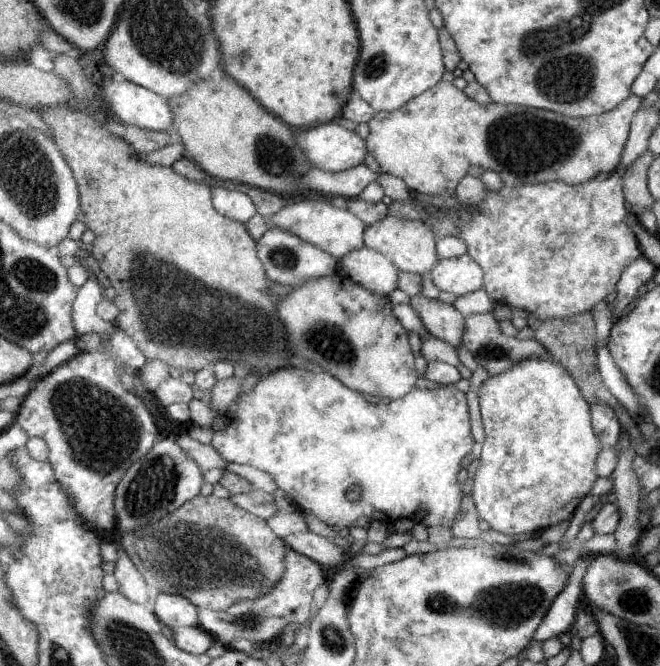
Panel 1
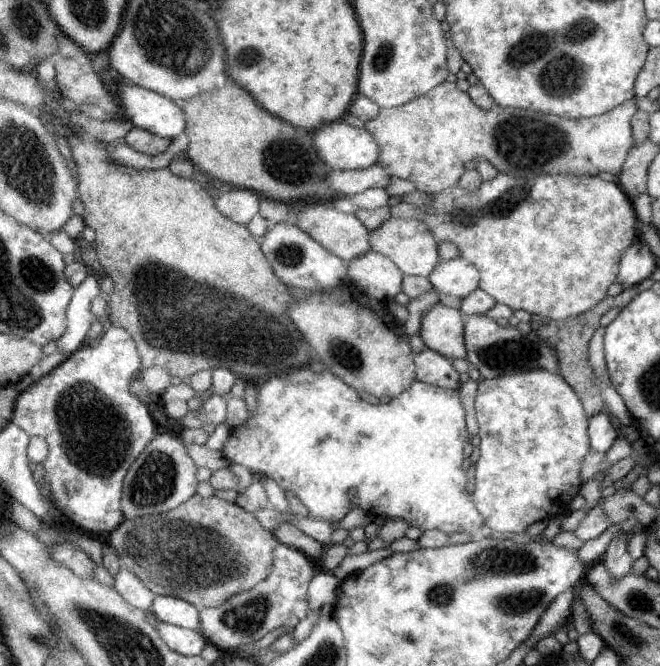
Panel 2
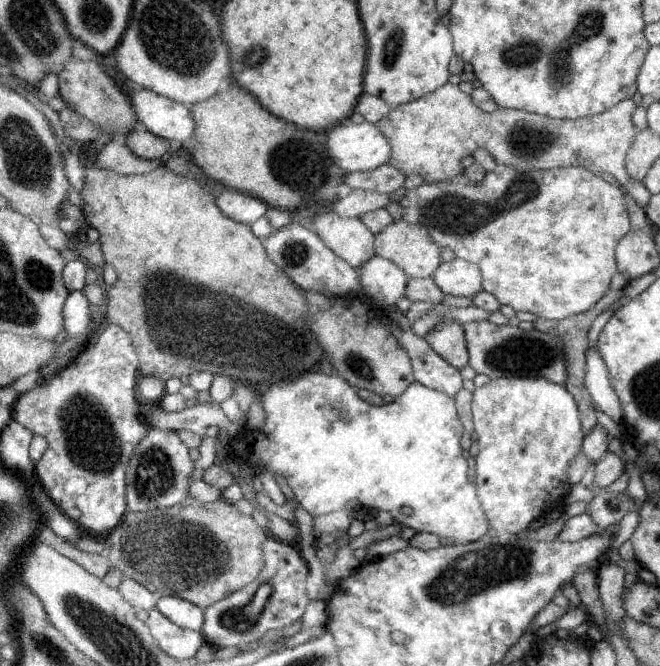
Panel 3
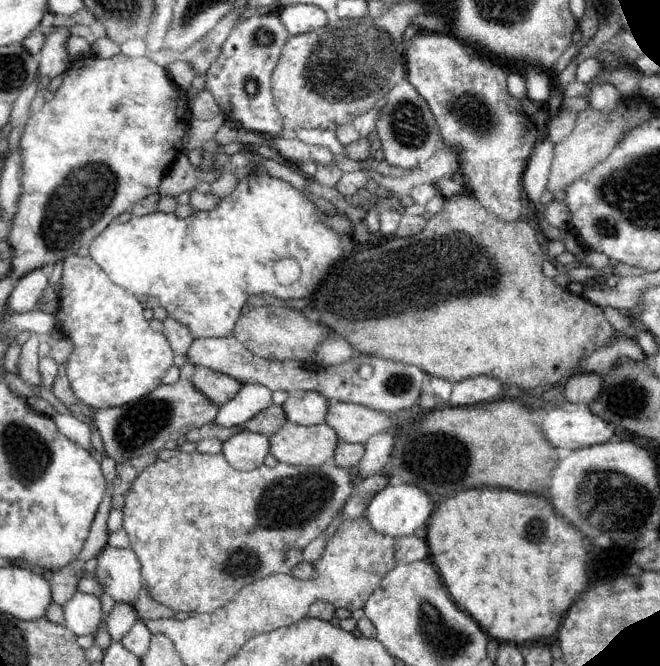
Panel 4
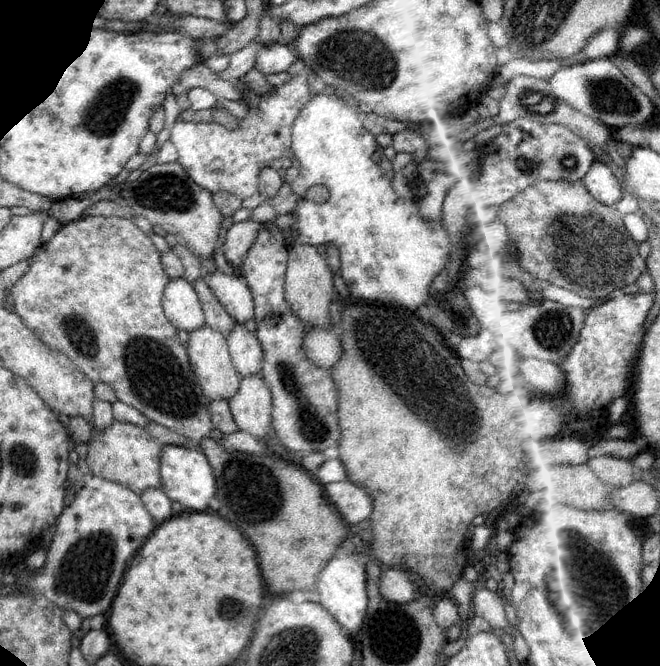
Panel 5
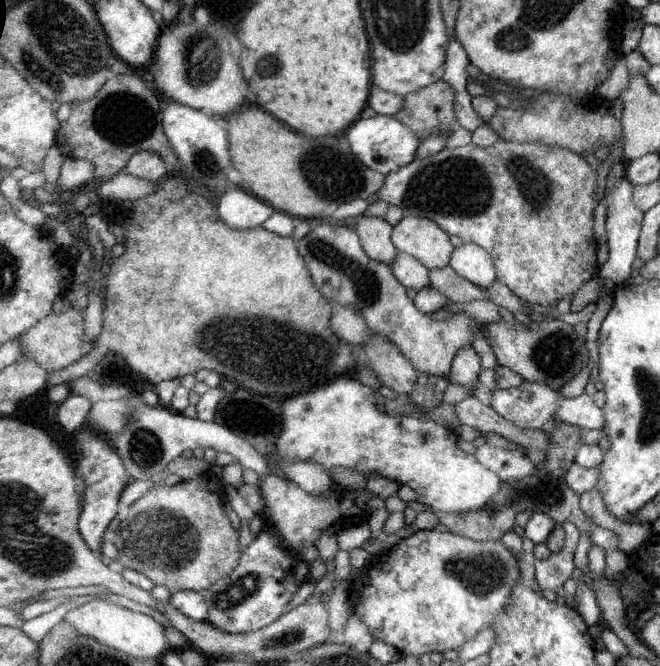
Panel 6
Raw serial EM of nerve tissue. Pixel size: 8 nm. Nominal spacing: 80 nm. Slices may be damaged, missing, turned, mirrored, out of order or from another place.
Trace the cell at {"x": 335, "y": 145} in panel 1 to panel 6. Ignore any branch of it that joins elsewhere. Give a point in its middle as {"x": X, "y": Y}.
{"x": 384, "y": 143}

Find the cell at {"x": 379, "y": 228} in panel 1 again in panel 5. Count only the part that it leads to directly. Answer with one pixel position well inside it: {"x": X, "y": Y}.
{"x": 208, "y": 358}

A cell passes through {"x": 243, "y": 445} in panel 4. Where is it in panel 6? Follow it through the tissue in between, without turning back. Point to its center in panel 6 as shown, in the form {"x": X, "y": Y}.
{"x": 470, "y": 261}

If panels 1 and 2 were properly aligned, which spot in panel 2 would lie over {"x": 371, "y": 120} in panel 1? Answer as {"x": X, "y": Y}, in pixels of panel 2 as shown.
{"x": 371, "y": 120}

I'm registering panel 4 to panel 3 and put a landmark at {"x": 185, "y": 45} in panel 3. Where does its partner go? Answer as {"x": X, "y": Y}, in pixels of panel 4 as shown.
{"x": 607, "y": 499}

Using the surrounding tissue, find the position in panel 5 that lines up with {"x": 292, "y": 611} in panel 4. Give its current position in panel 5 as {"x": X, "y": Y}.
{"x": 67, "y": 404}

